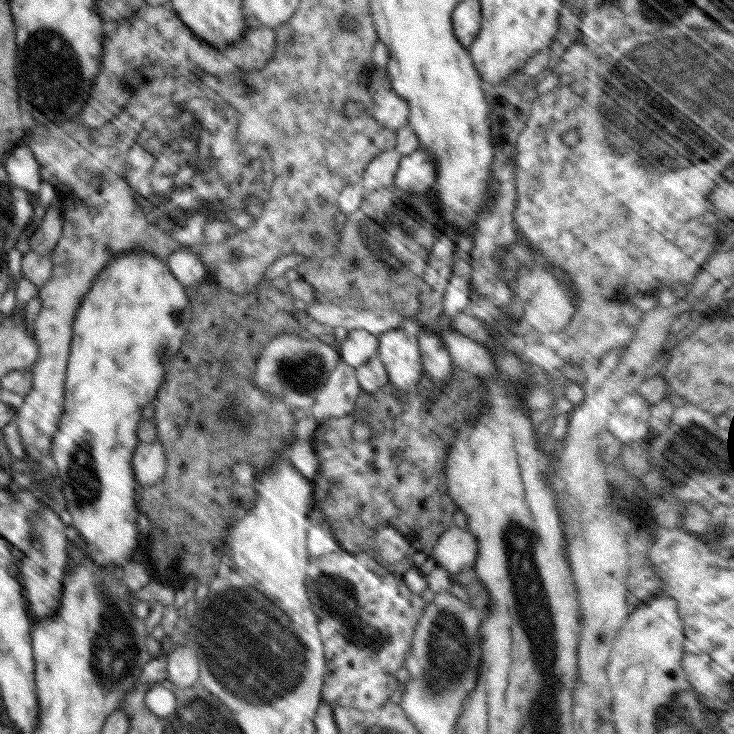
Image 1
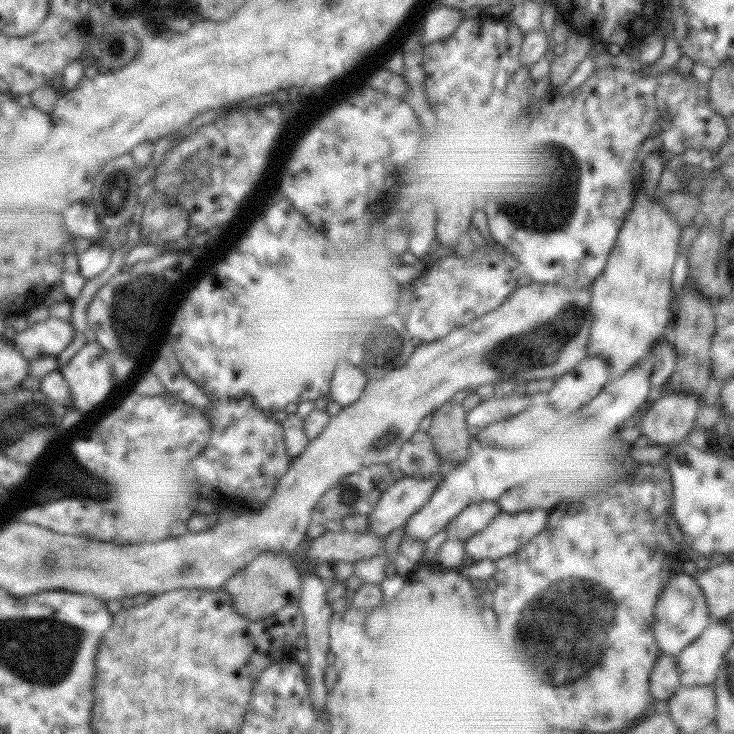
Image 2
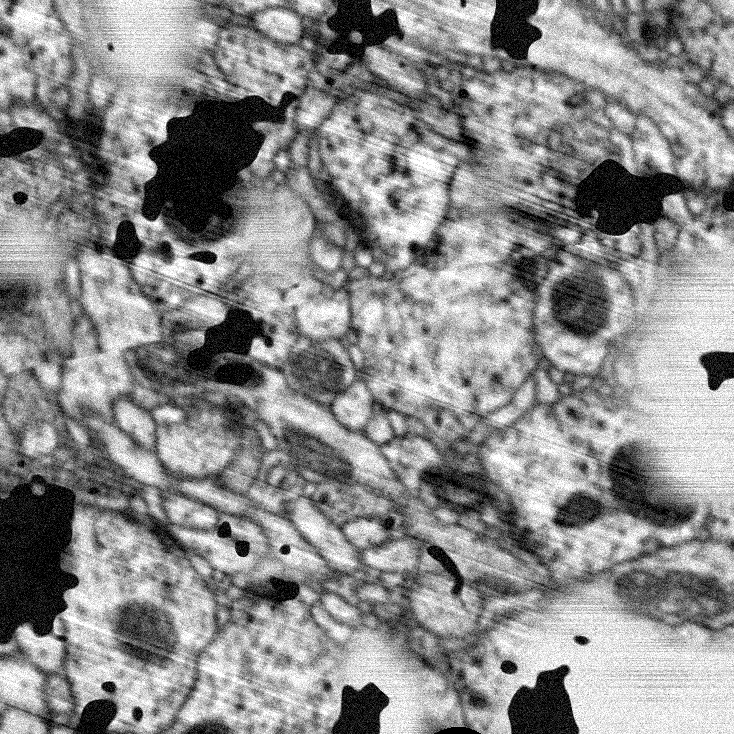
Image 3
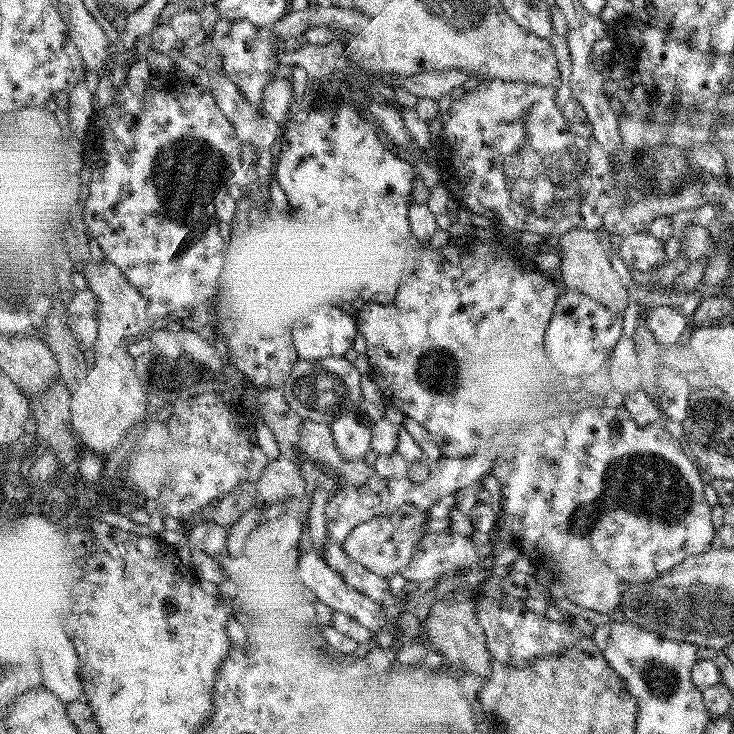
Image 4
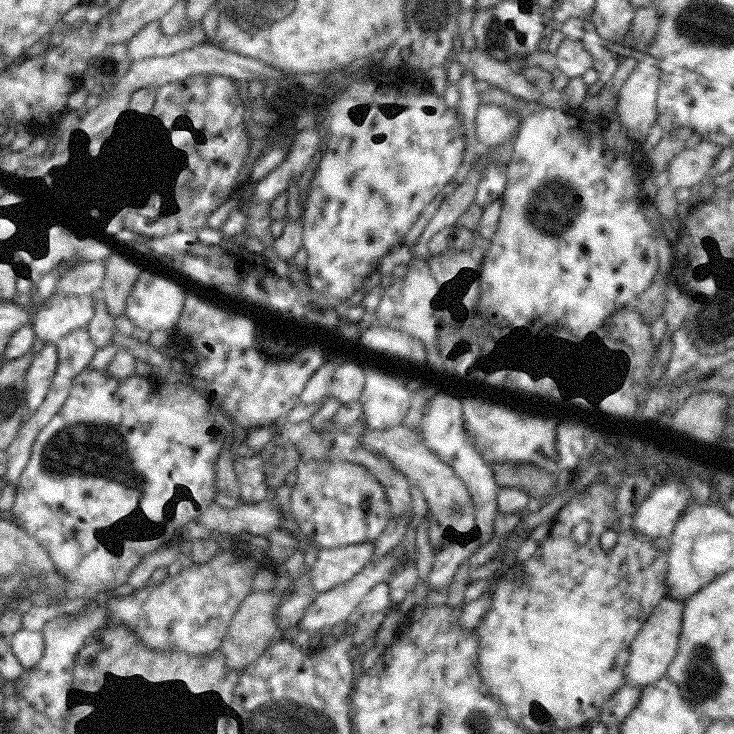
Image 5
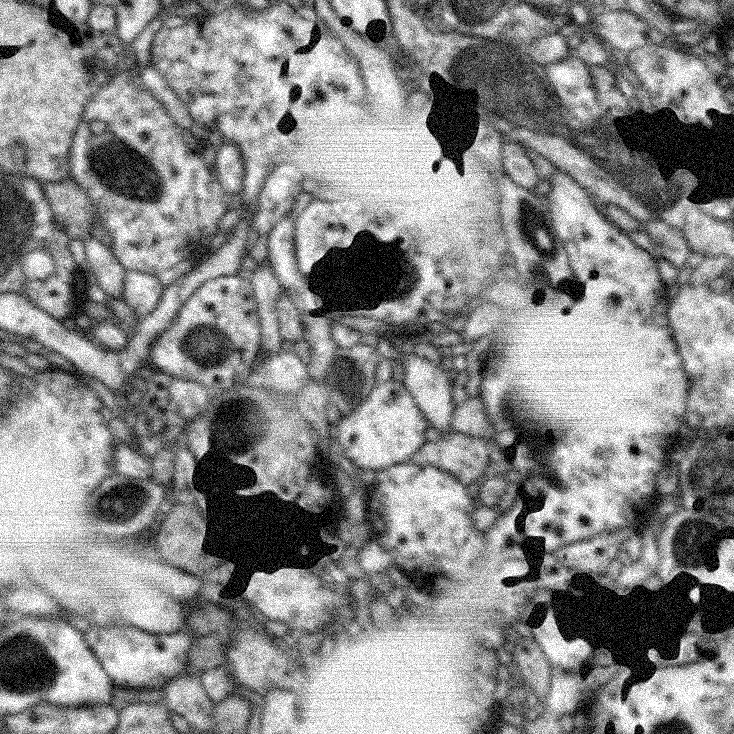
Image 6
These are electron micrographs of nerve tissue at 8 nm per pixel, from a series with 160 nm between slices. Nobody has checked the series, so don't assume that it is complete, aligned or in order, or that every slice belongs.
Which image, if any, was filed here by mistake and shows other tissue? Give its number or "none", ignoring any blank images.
1

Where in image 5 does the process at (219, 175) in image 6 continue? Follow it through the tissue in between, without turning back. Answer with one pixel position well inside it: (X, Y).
(262, 520)

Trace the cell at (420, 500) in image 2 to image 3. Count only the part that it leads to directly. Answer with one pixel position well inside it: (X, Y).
(339, 554)

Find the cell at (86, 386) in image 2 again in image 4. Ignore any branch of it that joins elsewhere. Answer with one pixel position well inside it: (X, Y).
(674, 392)

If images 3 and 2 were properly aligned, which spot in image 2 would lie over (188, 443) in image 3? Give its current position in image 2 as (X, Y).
(514, 430)

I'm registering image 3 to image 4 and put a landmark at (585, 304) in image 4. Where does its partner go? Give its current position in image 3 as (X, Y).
(578, 290)

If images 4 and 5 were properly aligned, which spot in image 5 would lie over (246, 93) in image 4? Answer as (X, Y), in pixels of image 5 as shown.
(497, 121)

